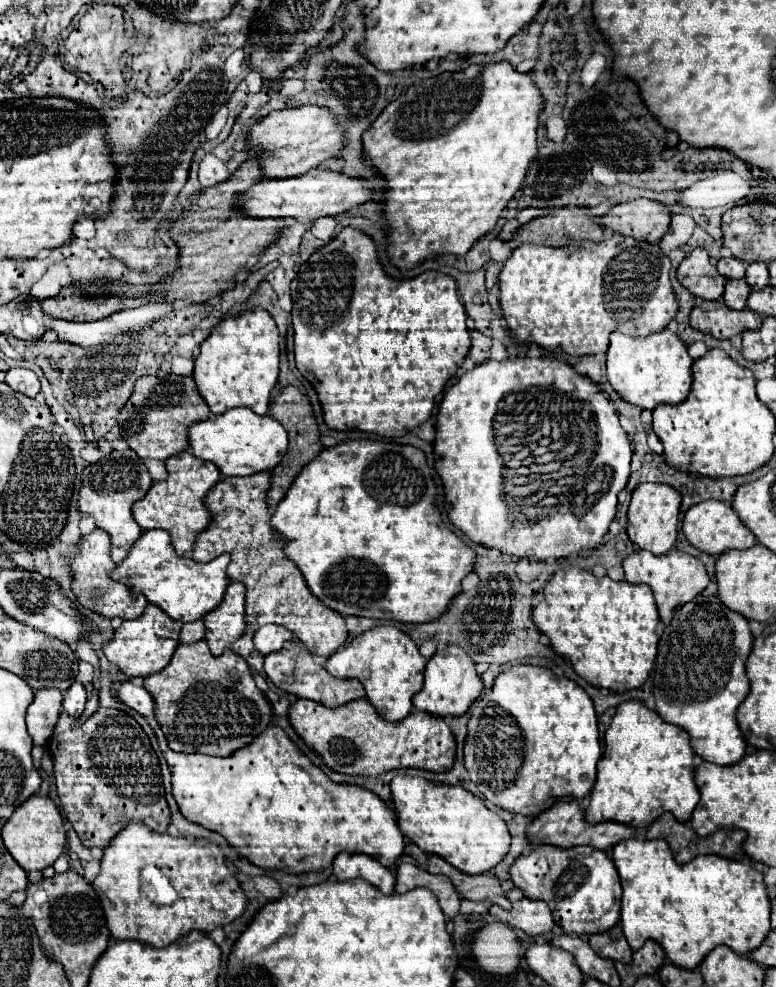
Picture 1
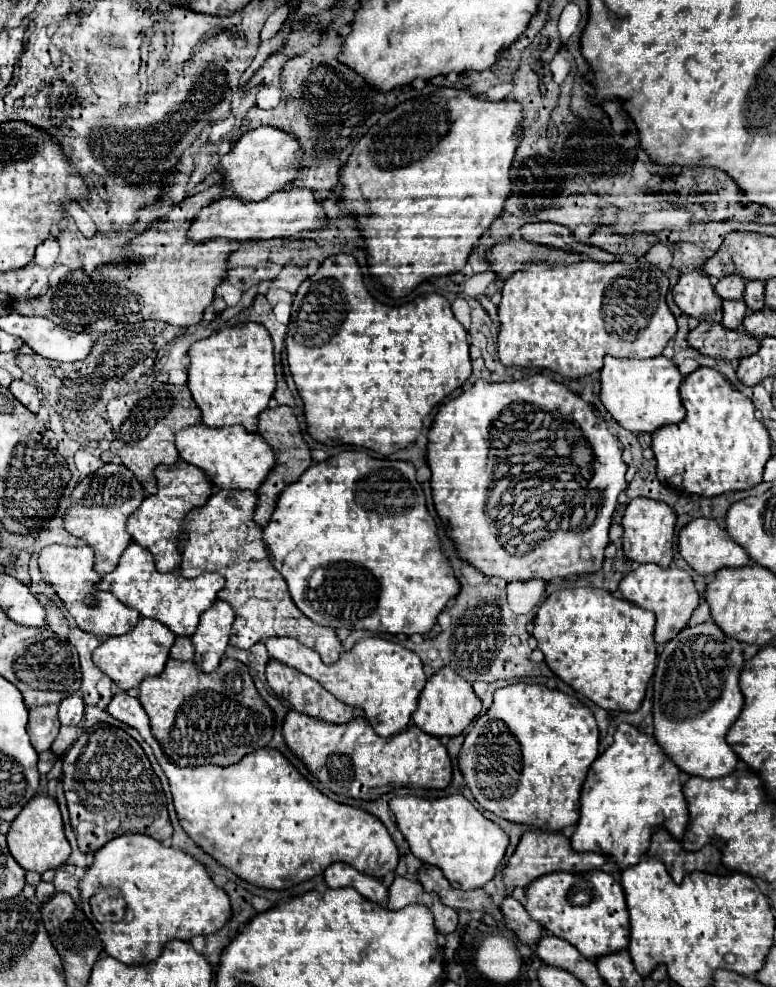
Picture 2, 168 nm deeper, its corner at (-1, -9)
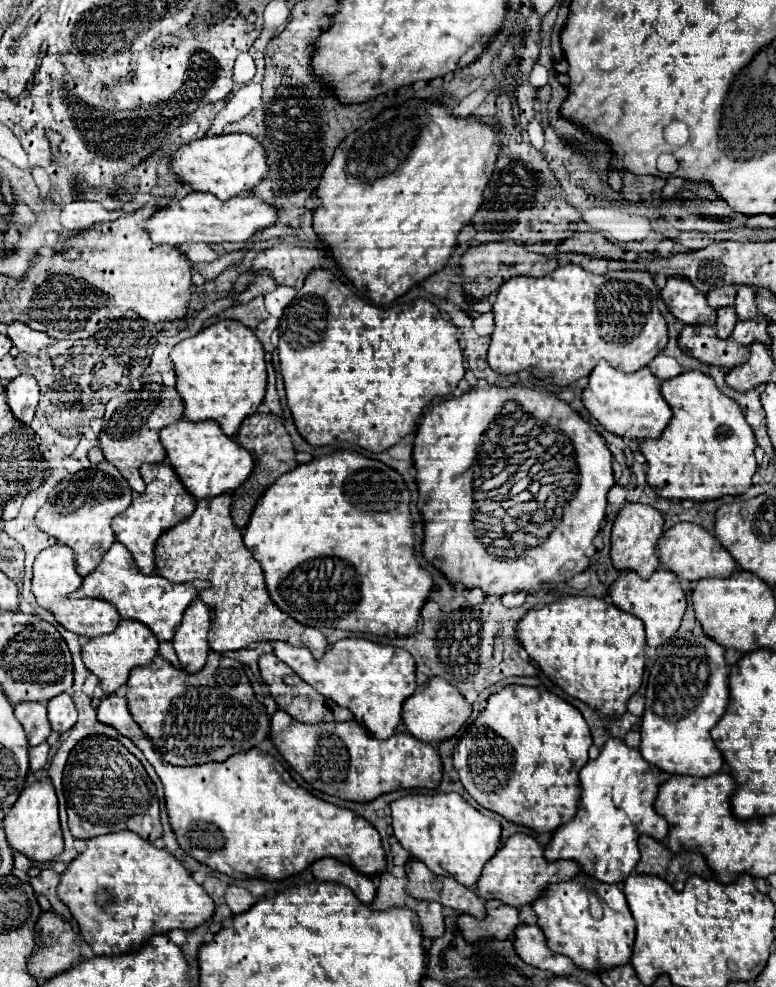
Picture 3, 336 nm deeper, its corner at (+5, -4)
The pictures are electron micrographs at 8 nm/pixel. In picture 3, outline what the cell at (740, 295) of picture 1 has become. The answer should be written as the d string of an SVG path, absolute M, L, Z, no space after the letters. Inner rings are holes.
M726 306L726 308L720 308L718 310L718 320L716 320L716 334L720 338L728 338L732 334L732 328L736 326L738 318L736 318L736 312L732 306Z

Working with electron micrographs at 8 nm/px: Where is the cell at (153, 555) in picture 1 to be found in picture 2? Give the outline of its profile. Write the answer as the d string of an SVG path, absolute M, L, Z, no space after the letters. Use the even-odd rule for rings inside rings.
M130 543L128 549L122 553L118 567L104 575L98 583L98 589L114 593L124 605L136 609L142 617L156 619L164 623L176 635L194 635L198 627L200 615L214 605L218 599L216 593L224 587L224 577L220 573L204 573L194 579L186 579L180 571L160 573L154 565L154 557L148 549L138 543Z

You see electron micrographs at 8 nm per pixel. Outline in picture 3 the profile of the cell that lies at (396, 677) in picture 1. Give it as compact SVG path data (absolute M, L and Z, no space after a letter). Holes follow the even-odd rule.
M364 638L338 640L320 660L314 660L308 648L290 646L286 642L274 642L274 654L304 682L318 690L318 694L334 700L342 708L348 708L356 722L366 726L368 732L378 740L386 740L396 732L402 718L402 702L416 690L414 658L402 648L380 646Z

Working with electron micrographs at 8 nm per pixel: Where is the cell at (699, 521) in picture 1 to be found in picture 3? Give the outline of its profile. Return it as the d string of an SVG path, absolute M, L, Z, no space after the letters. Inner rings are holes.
M680 522L670 530L666 530L658 540L656 554L658 554L658 560L670 572L690 582L696 582L702 578L730 578L736 570L734 558L718 544L718 540L712 534L708 534L702 526L692 522Z

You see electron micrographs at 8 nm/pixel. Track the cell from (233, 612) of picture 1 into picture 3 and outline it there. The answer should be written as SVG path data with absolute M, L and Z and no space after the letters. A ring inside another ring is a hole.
M198 598L186 608L180 628L174 634L174 650L184 670L196 674L208 656L208 628L210 628L210 608L202 604Z

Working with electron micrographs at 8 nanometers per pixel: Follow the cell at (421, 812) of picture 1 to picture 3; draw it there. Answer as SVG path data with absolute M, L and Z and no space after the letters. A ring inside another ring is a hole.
M410 794L390 804L396 840L438 876L452 876L464 886L474 886L484 864L500 848L502 826L470 806L460 794Z

